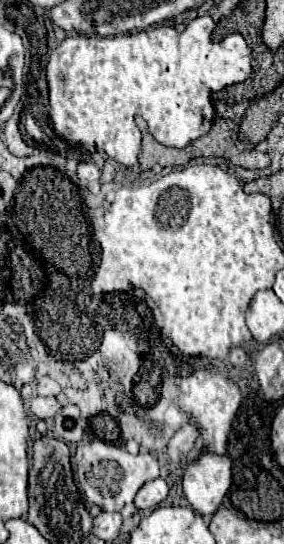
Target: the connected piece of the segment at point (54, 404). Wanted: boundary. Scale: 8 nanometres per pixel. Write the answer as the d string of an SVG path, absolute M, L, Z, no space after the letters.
M32 397L30 411L34 413L34 417L48 421L60 411L60 403L56 397Z

